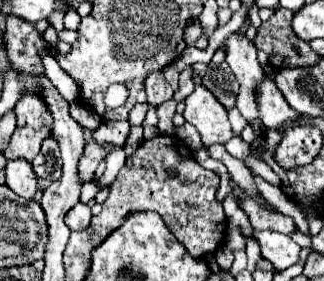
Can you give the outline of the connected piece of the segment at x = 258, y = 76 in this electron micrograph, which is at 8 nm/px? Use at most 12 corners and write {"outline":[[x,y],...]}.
{"outline":[[232,33],[226,63],[240,81],[236,107],[250,123],[258,117],[256,87],[266,79],[254,43]]}

